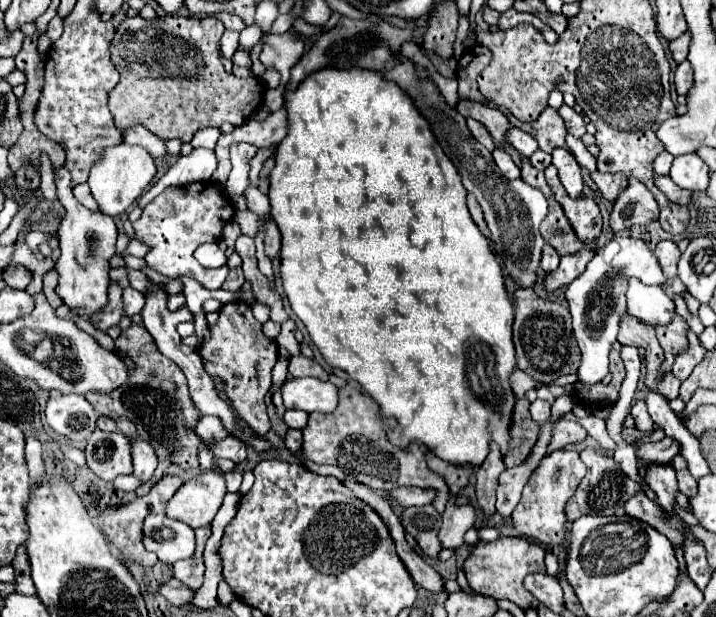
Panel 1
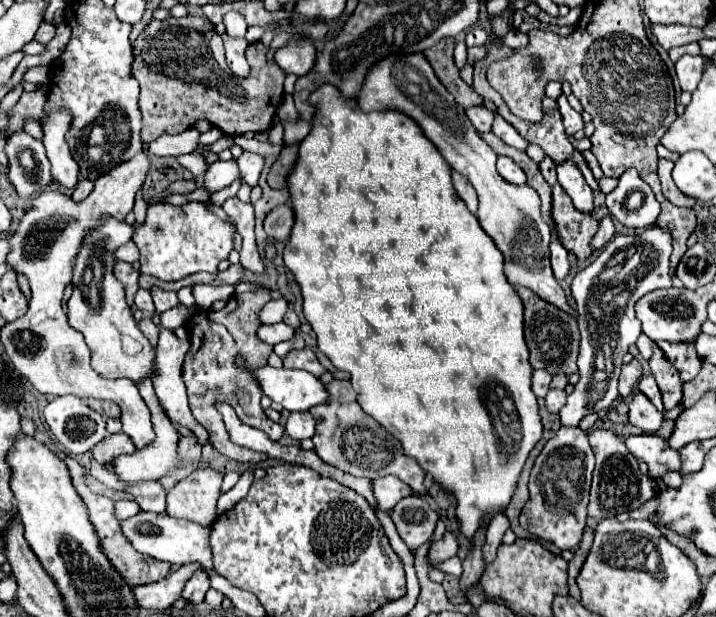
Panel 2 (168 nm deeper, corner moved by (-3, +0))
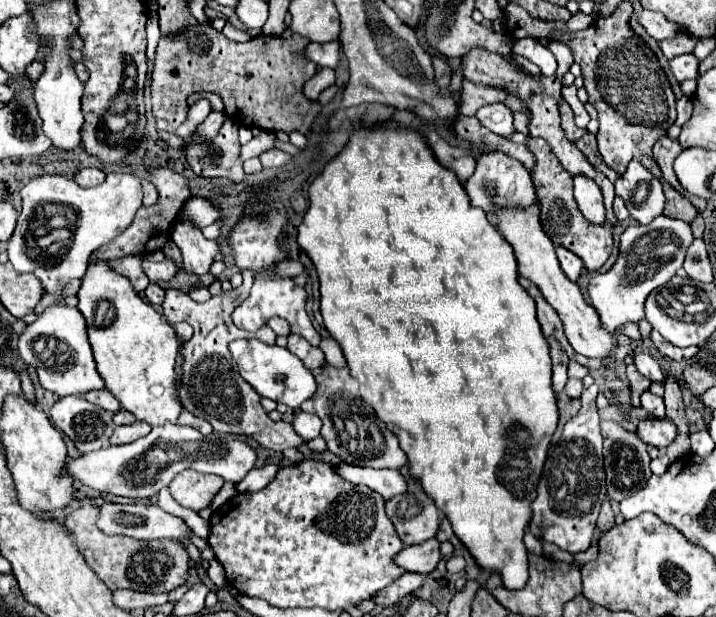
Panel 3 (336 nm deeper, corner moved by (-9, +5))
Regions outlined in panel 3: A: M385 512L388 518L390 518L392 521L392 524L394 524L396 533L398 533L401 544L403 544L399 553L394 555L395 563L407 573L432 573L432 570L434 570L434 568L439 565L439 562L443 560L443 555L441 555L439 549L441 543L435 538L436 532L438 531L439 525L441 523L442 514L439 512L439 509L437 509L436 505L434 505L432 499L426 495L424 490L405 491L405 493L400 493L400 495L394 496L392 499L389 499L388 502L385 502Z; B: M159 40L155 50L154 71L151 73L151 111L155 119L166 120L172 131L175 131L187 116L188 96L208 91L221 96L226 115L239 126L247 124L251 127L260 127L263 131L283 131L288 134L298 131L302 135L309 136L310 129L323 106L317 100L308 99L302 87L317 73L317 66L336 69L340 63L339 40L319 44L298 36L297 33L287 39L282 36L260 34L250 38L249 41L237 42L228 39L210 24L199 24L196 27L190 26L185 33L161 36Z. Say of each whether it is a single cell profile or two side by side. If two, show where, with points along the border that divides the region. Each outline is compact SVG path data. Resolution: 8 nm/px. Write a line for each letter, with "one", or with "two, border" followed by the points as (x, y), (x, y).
A: two, border (434, 538), (427, 538), (419, 543), (403, 546)
B: two, border (311, 42), (305, 47), (304, 54), (317, 65)

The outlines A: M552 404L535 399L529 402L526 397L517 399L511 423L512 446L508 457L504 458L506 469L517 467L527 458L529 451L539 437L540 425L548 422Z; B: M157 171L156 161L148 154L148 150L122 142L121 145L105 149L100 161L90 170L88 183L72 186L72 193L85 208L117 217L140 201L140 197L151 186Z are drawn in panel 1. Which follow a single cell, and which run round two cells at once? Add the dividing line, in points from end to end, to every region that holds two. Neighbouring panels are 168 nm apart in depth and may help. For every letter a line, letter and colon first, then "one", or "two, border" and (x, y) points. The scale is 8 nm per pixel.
A: two, border (532, 403), (529, 406), (530, 416), (539, 425)
B: two, border (88, 183), (91, 195), (99, 210)

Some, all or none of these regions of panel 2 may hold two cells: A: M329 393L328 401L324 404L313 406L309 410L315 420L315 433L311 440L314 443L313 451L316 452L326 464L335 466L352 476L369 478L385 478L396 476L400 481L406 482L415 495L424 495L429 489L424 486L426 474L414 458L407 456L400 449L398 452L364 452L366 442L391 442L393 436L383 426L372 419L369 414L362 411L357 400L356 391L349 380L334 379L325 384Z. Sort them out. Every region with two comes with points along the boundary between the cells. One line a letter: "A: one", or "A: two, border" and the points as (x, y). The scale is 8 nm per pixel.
A: one

